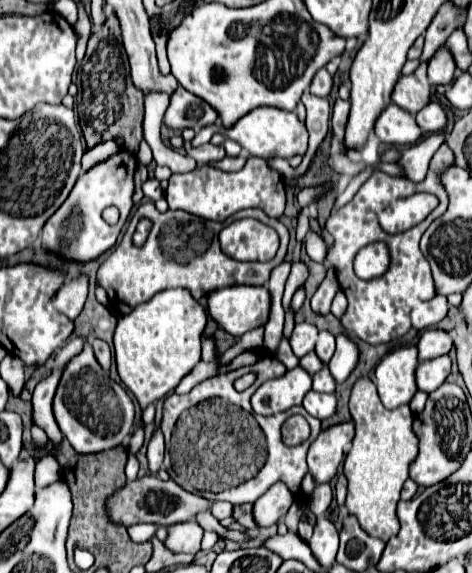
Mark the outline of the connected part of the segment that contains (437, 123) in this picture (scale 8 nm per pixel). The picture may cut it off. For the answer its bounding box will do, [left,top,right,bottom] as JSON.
[416,102,448,134]

